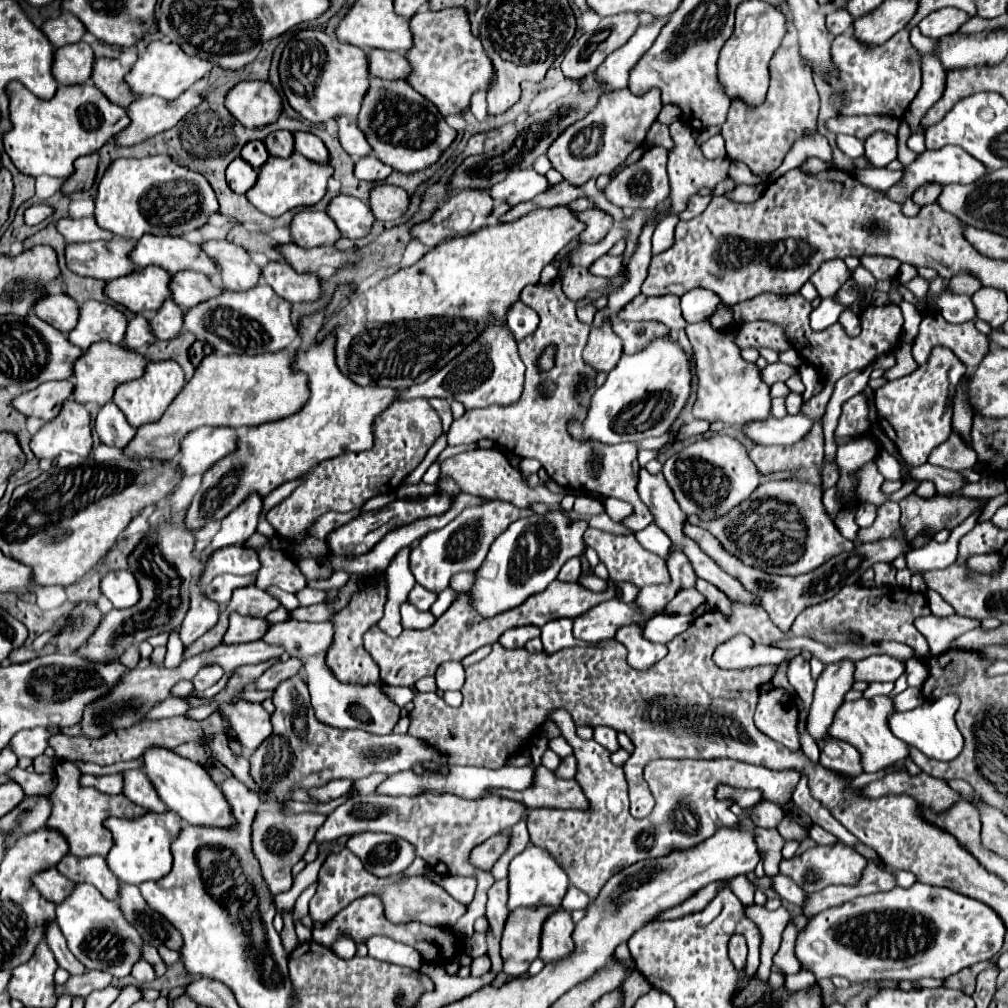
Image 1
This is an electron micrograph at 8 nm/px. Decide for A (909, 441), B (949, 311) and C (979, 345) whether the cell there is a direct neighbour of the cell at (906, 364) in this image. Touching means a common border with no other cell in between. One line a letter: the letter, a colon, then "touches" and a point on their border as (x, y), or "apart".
A: touches (904, 375)
B: apart
C: touches (912, 355)

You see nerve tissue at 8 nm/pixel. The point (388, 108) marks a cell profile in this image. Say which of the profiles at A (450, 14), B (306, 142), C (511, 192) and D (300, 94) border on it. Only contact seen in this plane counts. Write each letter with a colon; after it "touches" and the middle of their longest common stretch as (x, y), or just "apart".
A: touches (426, 98)
B: apart
C: apart
D: touches (364, 97)

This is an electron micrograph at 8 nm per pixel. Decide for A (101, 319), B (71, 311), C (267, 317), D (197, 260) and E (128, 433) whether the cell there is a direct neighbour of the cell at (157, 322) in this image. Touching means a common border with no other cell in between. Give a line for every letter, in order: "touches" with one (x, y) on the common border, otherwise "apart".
A: apart
B: apart
C: touches (184, 319)
D: apart
E: apart

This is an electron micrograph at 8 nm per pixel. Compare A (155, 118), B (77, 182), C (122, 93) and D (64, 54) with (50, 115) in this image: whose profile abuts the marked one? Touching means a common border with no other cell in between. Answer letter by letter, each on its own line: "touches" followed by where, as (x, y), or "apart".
A: touches (126, 127)
B: touches (76, 160)
C: touches (107, 97)
D: touches (75, 84)

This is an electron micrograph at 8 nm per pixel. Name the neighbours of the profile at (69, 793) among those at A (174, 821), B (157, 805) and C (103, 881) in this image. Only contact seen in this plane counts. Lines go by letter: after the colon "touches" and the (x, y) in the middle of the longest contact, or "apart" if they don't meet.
A: touches (110, 831)
B: touches (133, 802)
C: touches (84, 857)

